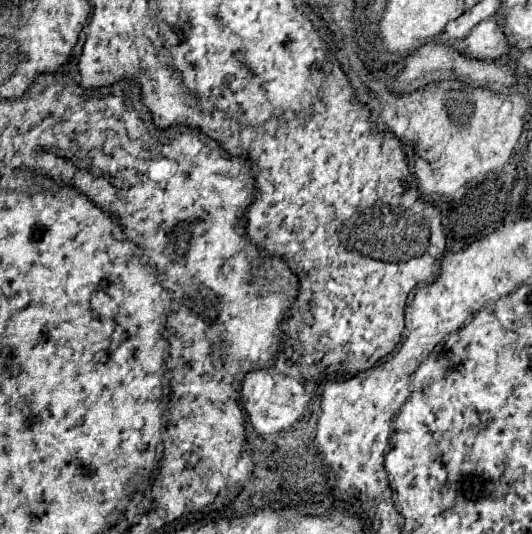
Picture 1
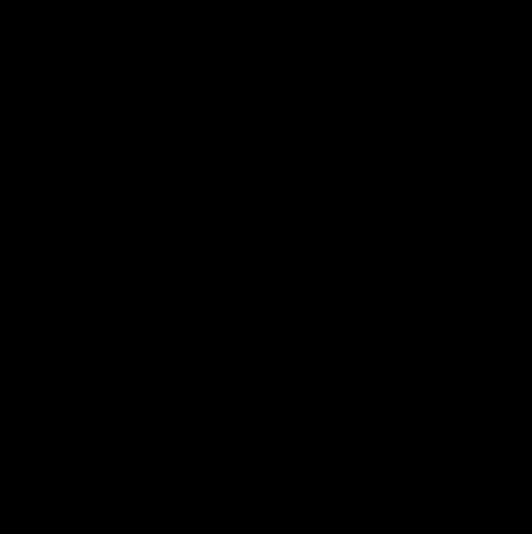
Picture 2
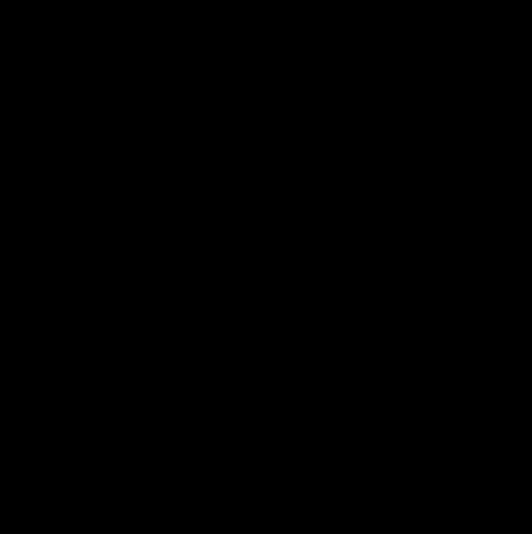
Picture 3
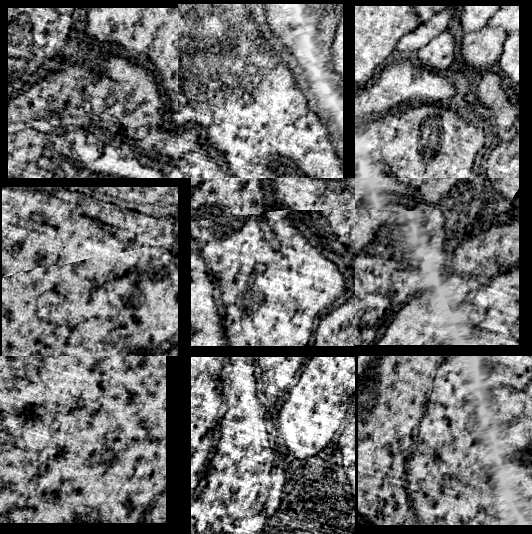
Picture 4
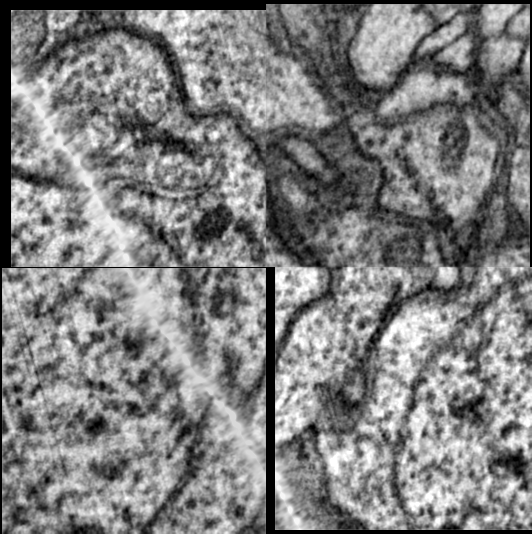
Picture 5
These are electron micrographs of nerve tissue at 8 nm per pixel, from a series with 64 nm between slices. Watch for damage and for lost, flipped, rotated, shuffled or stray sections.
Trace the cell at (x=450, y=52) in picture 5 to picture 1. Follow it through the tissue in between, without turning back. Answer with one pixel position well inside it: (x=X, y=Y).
(x=486, y=40)

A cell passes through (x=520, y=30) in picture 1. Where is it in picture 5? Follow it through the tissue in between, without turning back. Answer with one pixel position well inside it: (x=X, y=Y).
(x=498, y=61)

